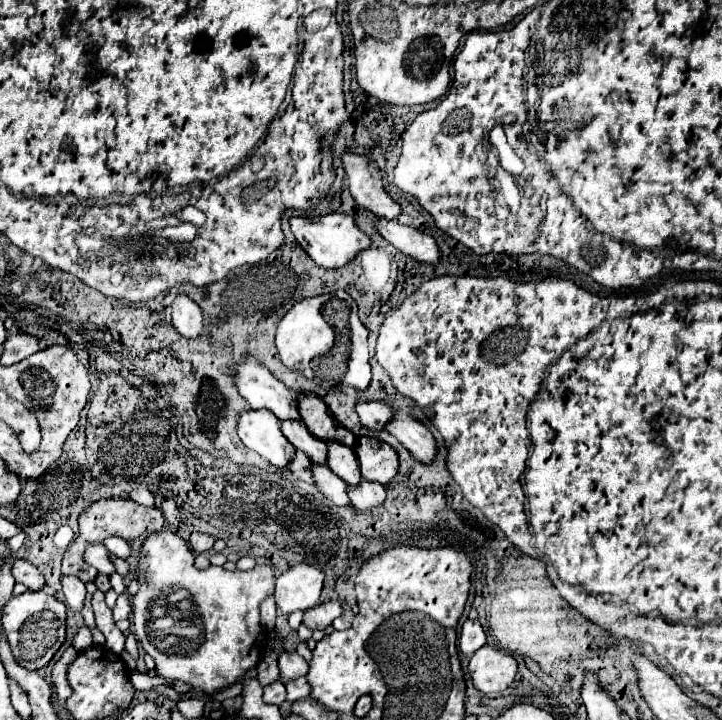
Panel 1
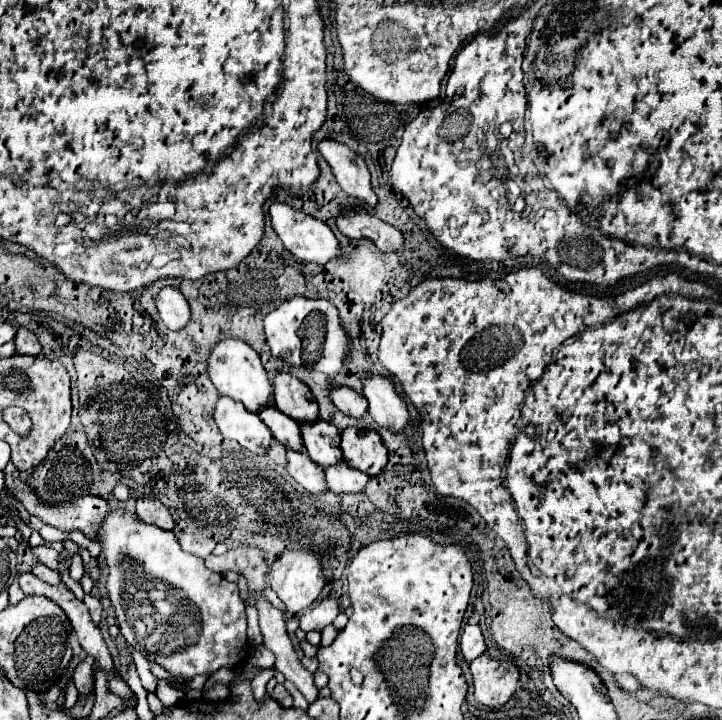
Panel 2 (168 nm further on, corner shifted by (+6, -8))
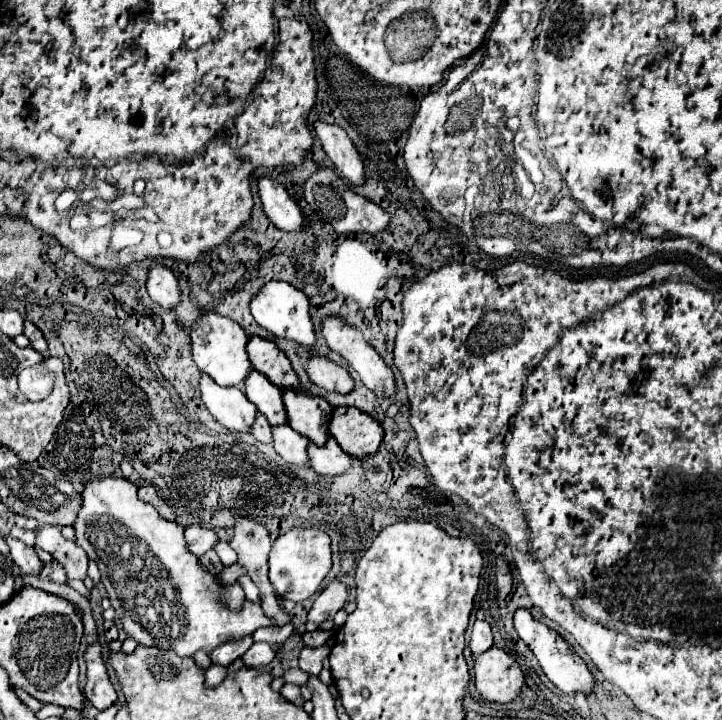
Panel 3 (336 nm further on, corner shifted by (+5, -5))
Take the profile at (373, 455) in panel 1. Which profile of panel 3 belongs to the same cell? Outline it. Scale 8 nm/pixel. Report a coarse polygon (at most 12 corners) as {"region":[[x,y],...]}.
{"region":[[334,408],[330,434],[358,460],[376,454],[380,422],[356,408]]}

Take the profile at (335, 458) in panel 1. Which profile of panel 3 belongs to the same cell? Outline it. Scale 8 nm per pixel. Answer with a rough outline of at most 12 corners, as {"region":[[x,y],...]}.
{"region":[[302,390],[284,392],[288,424],[310,442],[328,442],[332,406]]}

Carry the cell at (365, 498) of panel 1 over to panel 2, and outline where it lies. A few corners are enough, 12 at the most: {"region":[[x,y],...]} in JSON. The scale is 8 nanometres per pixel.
{"region":[[347,463],[325,467],[327,487],[359,493],[369,481]]}

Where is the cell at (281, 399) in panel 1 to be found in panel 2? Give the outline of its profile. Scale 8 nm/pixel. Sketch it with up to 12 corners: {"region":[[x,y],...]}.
{"region":[[241,339],[215,343],[207,373],[253,413],[271,403],[261,359]]}

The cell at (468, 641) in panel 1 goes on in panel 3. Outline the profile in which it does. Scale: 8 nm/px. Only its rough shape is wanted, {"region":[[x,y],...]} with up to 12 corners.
{"region":[[476,620],[470,636],[474,656],[492,648],[492,632],[486,620]]}

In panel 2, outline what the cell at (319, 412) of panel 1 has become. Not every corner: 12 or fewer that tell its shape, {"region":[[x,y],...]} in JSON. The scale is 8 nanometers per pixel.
{"region":[[277,373],[273,401],[291,419],[317,419],[317,401],[291,373]]}

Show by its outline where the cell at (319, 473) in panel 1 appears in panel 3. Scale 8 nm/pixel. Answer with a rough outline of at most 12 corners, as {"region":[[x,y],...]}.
{"region":[[288,424],[272,428],[274,450],[288,464],[310,466],[308,440]]}

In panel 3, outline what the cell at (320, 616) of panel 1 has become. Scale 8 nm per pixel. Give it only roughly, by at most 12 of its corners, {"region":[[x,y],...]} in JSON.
{"region":[[330,582],[308,620],[322,624],[346,604],[346,586]]}

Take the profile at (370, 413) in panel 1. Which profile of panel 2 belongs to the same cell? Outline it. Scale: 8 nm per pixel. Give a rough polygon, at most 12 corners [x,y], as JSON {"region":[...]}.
{"region":[[331,387],[333,405],[351,417],[363,417],[367,399],[349,387]]}

